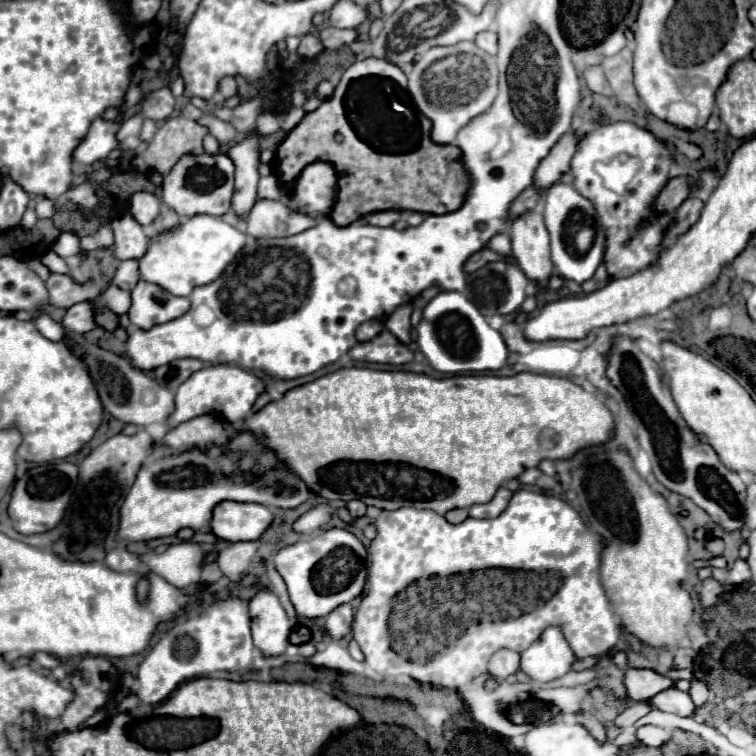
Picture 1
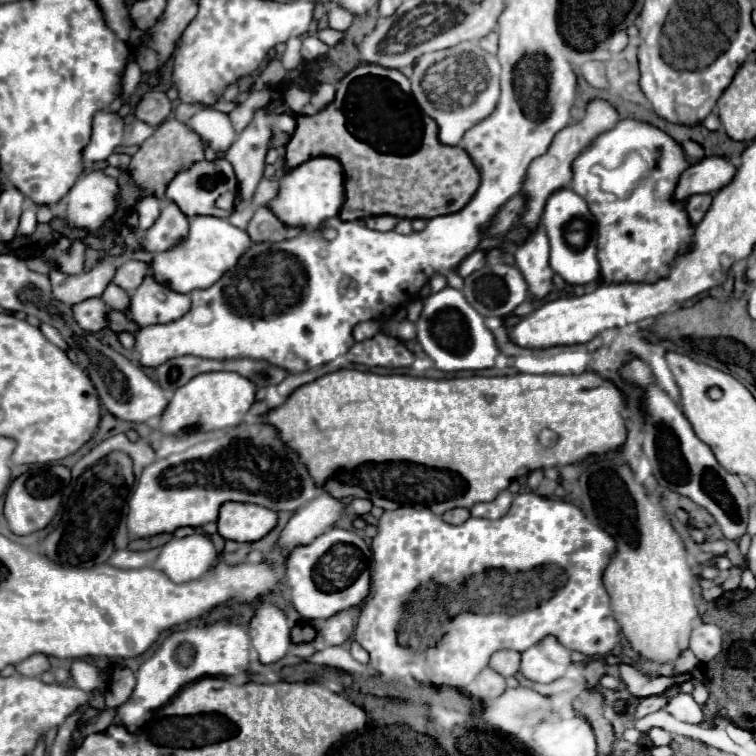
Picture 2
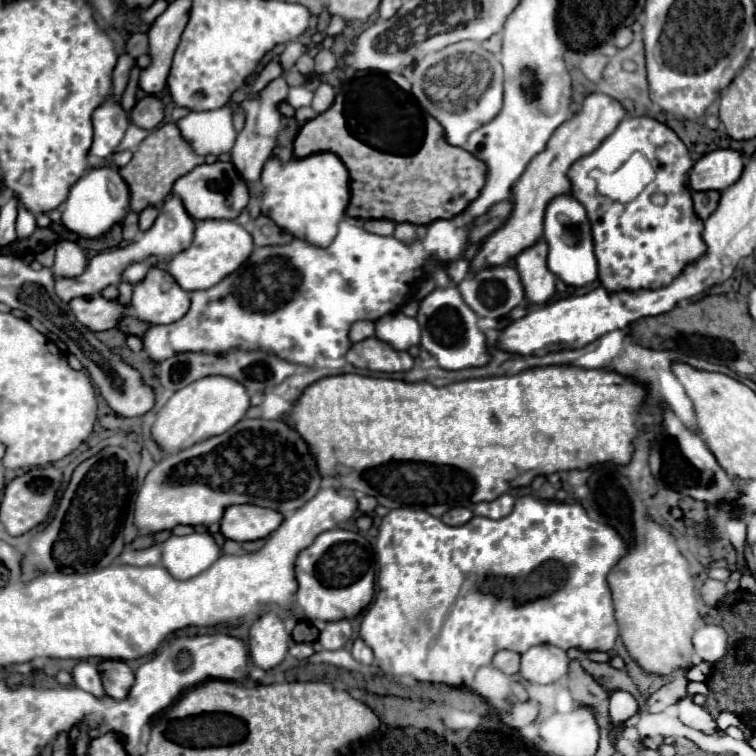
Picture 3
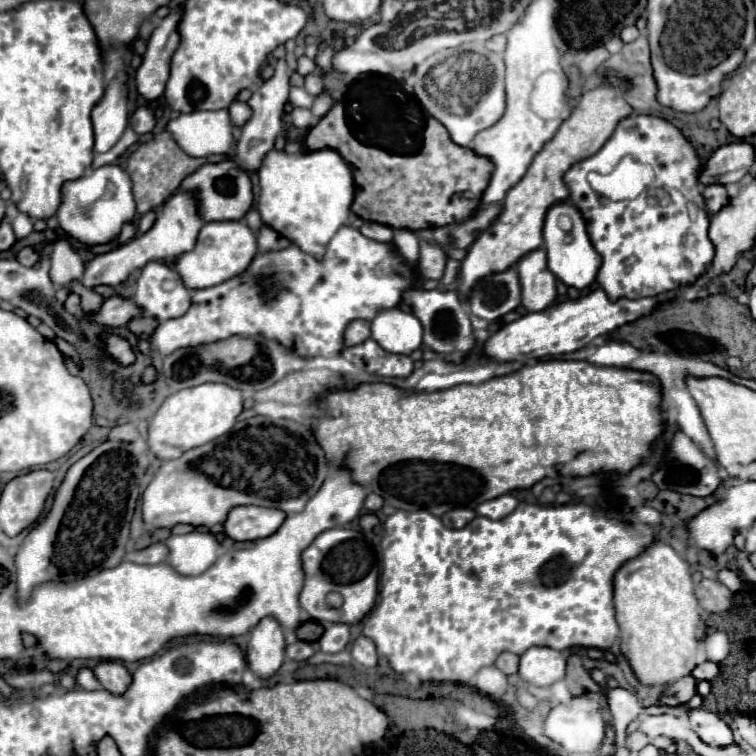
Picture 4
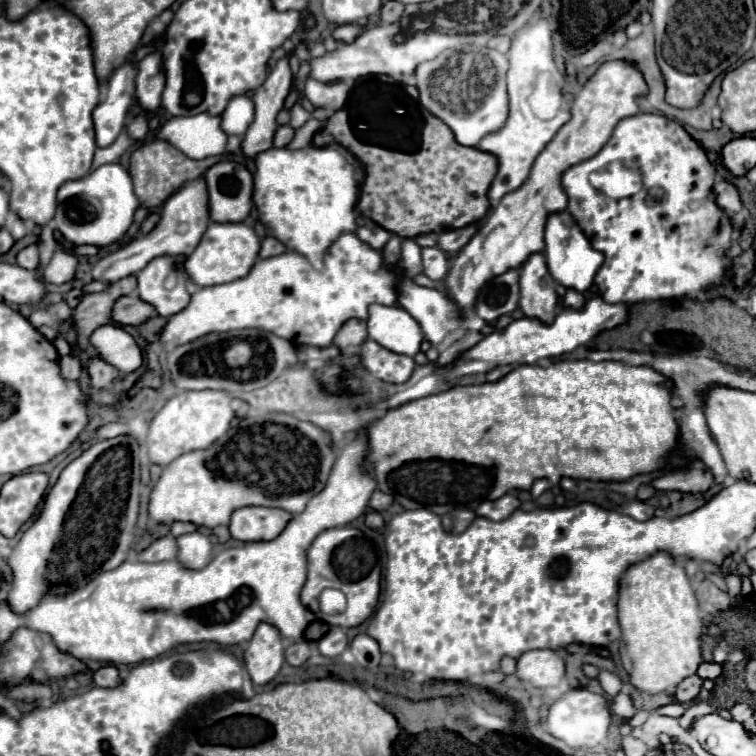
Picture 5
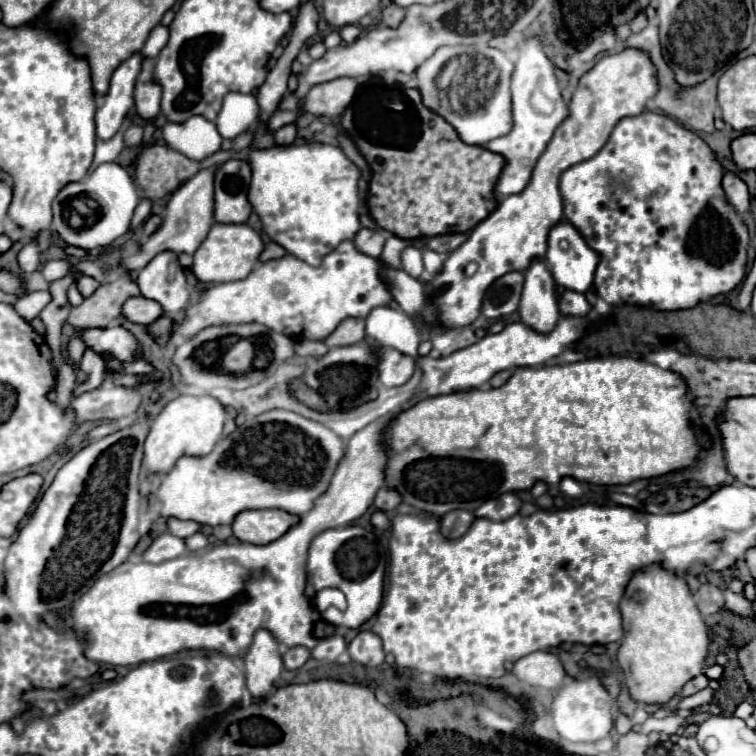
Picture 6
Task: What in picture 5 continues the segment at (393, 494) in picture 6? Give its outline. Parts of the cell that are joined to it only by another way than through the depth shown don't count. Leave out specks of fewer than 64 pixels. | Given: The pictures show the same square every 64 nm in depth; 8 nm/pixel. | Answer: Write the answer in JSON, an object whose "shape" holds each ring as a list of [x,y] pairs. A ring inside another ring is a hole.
{"shape":[[[376,490],[372,494],[372,498],[370,498],[370,508],[382,512],[382,510],[388,510],[392,506],[392,502],[394,502],[394,496],[392,494],[384,494],[384,492]]]}

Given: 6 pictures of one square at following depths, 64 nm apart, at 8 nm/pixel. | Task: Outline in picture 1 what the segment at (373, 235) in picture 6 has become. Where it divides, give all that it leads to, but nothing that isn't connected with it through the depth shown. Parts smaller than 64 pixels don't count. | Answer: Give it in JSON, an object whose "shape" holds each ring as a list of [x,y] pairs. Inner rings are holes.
{"shape":[[[386,210],[386,212],[374,212],[366,216],[366,222],[372,226],[392,226],[400,218],[400,212],[396,210]]]}

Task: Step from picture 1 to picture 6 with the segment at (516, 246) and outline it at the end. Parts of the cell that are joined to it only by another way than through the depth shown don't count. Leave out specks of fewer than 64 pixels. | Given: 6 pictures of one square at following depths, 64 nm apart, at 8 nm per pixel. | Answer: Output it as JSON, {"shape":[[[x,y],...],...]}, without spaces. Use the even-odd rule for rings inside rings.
{"shape":[[[534,260],[524,274],[526,282],[518,308],[520,322],[540,334],[548,334],[554,330],[560,318],[558,302],[554,296],[554,278],[540,260]]]}

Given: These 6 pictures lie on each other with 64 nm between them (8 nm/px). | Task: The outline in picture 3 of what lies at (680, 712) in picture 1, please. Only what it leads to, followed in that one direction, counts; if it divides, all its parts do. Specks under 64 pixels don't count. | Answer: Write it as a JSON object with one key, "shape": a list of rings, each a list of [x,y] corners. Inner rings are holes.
{"shape":[[[684,698],[678,702],[678,706],[684,710],[686,714],[686,726],[696,728],[708,736],[722,736],[724,732],[718,728],[716,720],[710,716],[710,712],[706,712],[702,706],[696,706],[692,702],[692,698]]]}

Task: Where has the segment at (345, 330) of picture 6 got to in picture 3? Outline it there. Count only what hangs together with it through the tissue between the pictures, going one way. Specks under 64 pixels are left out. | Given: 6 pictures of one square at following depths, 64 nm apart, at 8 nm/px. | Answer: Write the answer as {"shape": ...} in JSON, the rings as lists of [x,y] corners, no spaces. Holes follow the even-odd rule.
{"shape":[[[354,322],[350,326],[350,334],[348,334],[350,342],[362,342],[370,336],[374,336],[374,322]]]}

